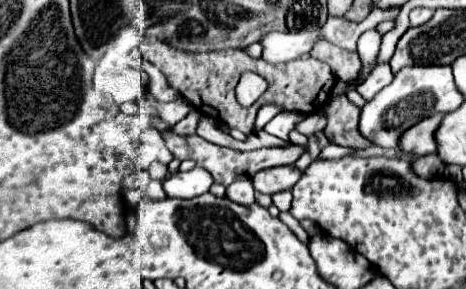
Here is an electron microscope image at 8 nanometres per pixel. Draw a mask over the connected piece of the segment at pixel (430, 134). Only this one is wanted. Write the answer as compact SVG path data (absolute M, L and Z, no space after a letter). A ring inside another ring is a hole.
M436 113L424 121L420 121L418 125L410 127L404 135L402 135L402 141L400 141L400 147L408 153L414 153L418 157L424 157L424 155L430 155L436 151L436 129L440 127L440 121L442 121L442 113Z

